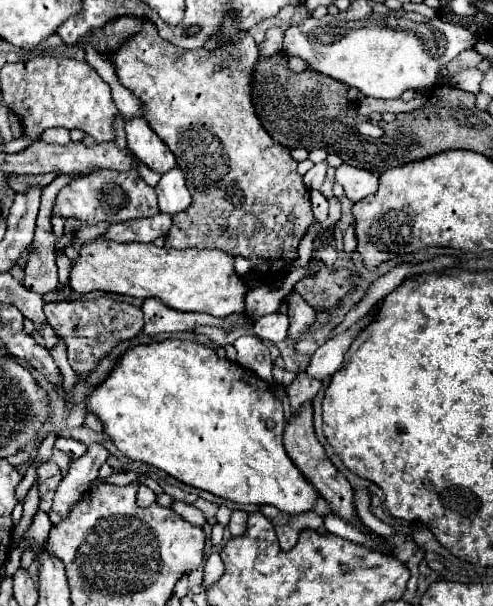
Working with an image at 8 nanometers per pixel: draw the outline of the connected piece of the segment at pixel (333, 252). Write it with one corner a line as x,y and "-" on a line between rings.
330,246
326,249
320,249
317,252
315,251
312,259
315,262
323,262
327,266
331,267
335,263
337,256
338,251
334,247

